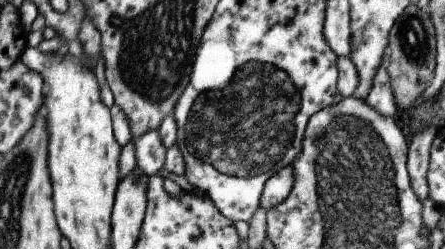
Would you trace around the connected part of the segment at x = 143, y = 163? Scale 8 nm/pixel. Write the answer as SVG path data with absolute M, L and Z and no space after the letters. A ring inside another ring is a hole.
M149 131L138 139L133 139L136 147L136 167L145 175L157 175L164 168L166 148L162 143L160 132Z

